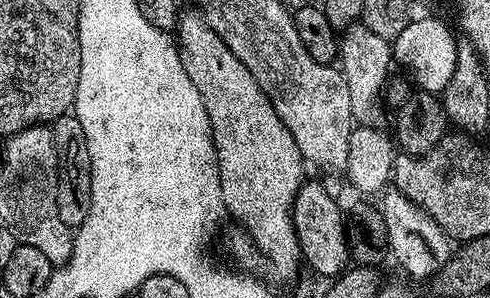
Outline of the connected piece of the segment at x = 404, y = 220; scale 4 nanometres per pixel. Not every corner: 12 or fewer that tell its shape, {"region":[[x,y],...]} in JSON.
{"region":[[383,191],[391,257],[412,278],[435,279],[453,239],[414,200]]}

